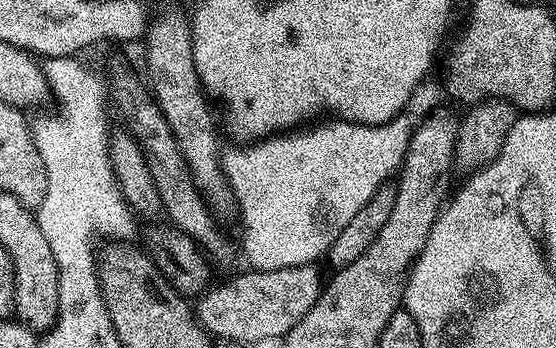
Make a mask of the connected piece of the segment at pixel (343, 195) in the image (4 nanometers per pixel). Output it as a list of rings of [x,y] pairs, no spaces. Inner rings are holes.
[[[400,116],[380,126],[323,120],[310,128],[296,128],[247,145],[231,144],[228,150],[226,147],[221,154],[223,174],[237,210],[239,206],[246,265],[252,270],[281,270],[318,263],[333,240],[341,236],[345,224],[369,204],[372,196],[390,179],[387,177],[390,174],[392,177],[403,165],[409,137],[405,119]]]

